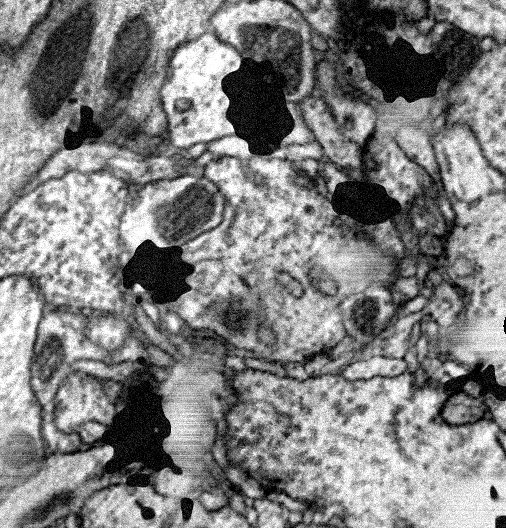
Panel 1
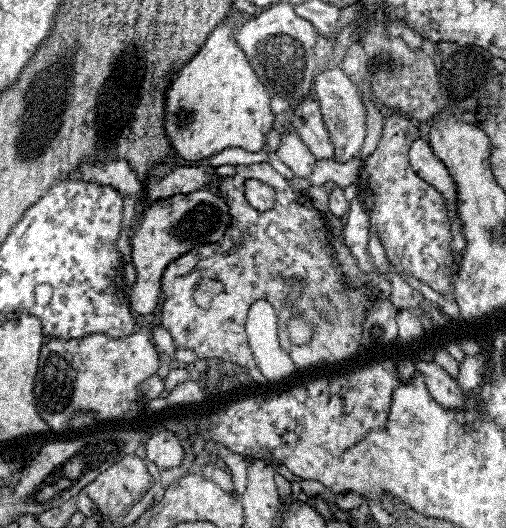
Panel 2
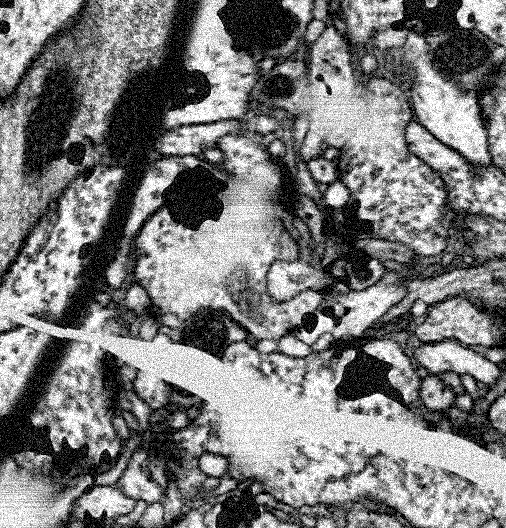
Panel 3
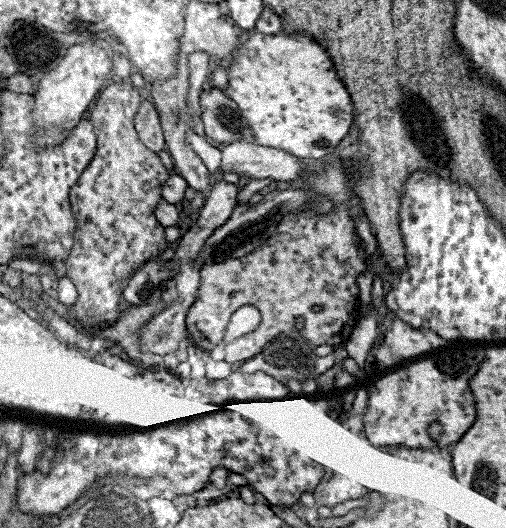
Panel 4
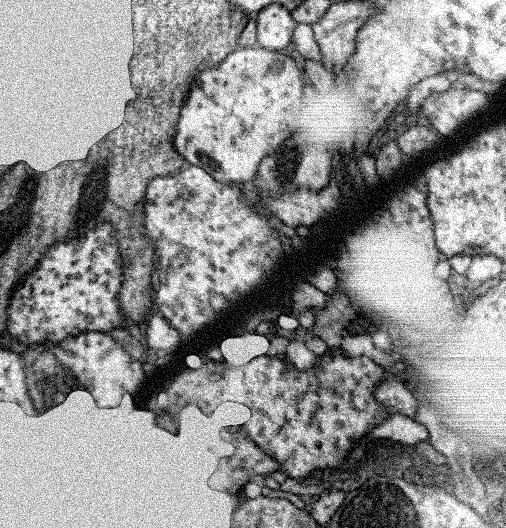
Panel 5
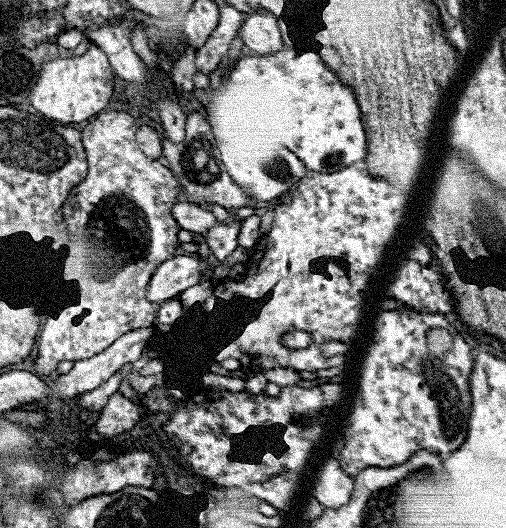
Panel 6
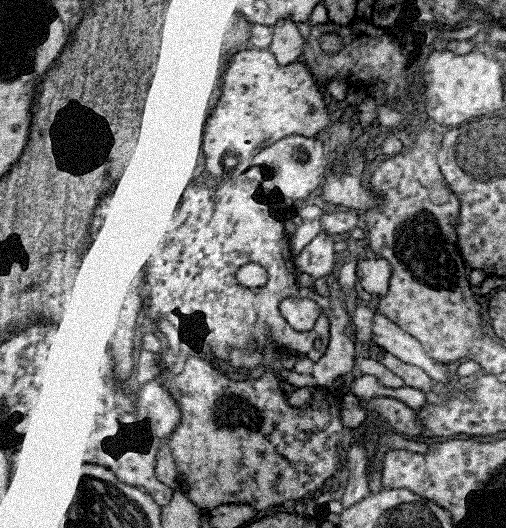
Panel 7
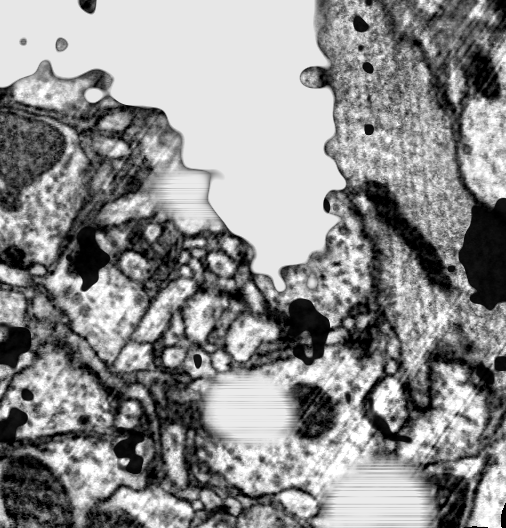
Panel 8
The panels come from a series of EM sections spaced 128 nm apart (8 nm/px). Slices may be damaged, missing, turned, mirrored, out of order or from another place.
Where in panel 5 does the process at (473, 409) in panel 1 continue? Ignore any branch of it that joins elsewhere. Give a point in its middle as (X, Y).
(393, 396)

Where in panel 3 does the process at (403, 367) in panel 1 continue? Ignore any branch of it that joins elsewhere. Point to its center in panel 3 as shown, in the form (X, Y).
(449, 357)

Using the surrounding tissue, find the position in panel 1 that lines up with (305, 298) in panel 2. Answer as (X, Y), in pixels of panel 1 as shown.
(299, 274)

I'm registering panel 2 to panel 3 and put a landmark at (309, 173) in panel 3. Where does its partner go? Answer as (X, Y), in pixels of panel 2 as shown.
(330, 212)

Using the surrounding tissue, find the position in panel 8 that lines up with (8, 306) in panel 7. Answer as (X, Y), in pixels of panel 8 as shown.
(472, 313)

